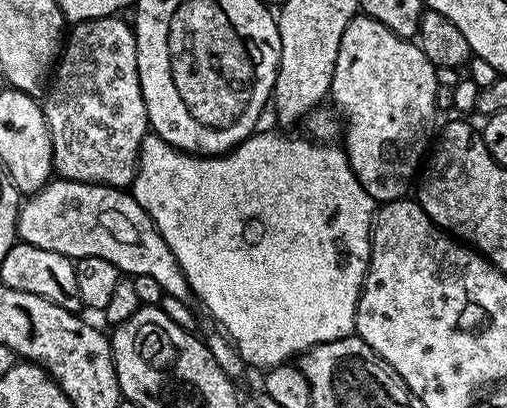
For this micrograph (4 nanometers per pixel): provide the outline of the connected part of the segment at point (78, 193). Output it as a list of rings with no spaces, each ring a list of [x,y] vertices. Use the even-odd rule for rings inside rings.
[[[55,178],[48,182],[38,191],[38,193],[30,195],[21,205],[19,210],[18,220],[16,222],[16,235],[18,239],[34,247],[43,248],[45,251],[60,252],[62,255],[69,259],[84,258],[85,256],[101,256],[103,260],[108,260],[109,263],[117,267],[122,275],[128,277],[135,277],[137,275],[150,276],[157,284],[161,285],[164,295],[169,298],[181,300],[188,303],[192,299],[191,286],[185,280],[184,270],[177,262],[176,256],[170,251],[169,246],[160,233],[157,232],[155,226],[152,224],[151,217],[145,212],[139,204],[137,204],[134,195],[128,191],[119,189],[118,187],[110,187],[97,185],[93,182],[69,181],[67,179]]]

